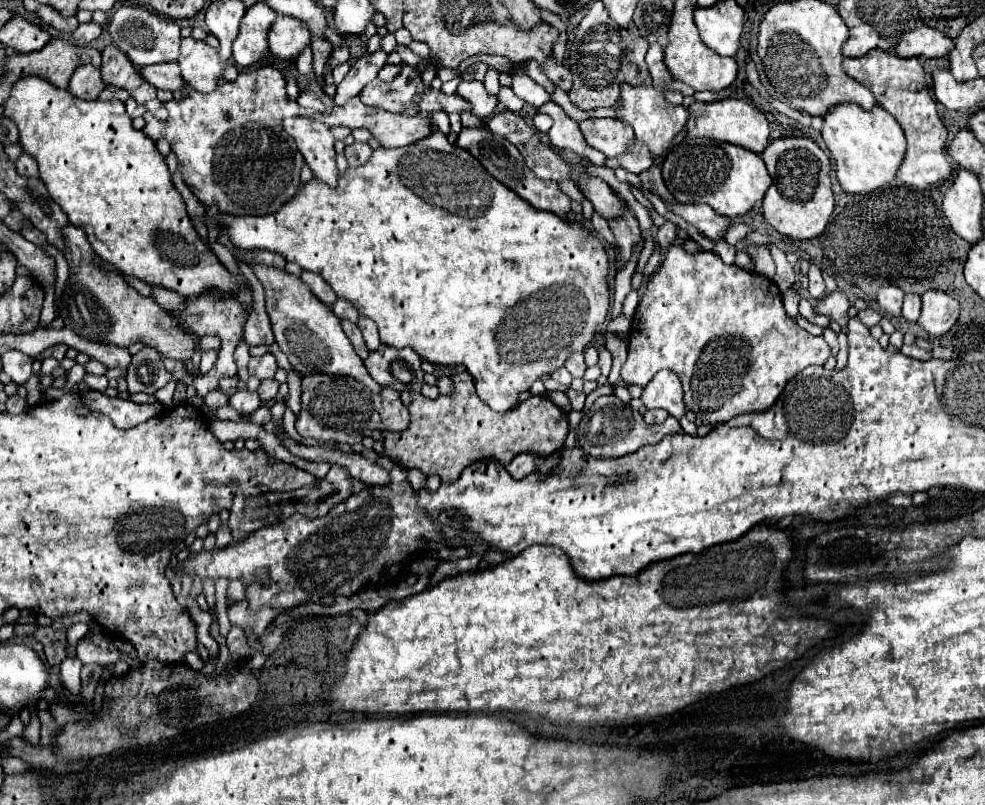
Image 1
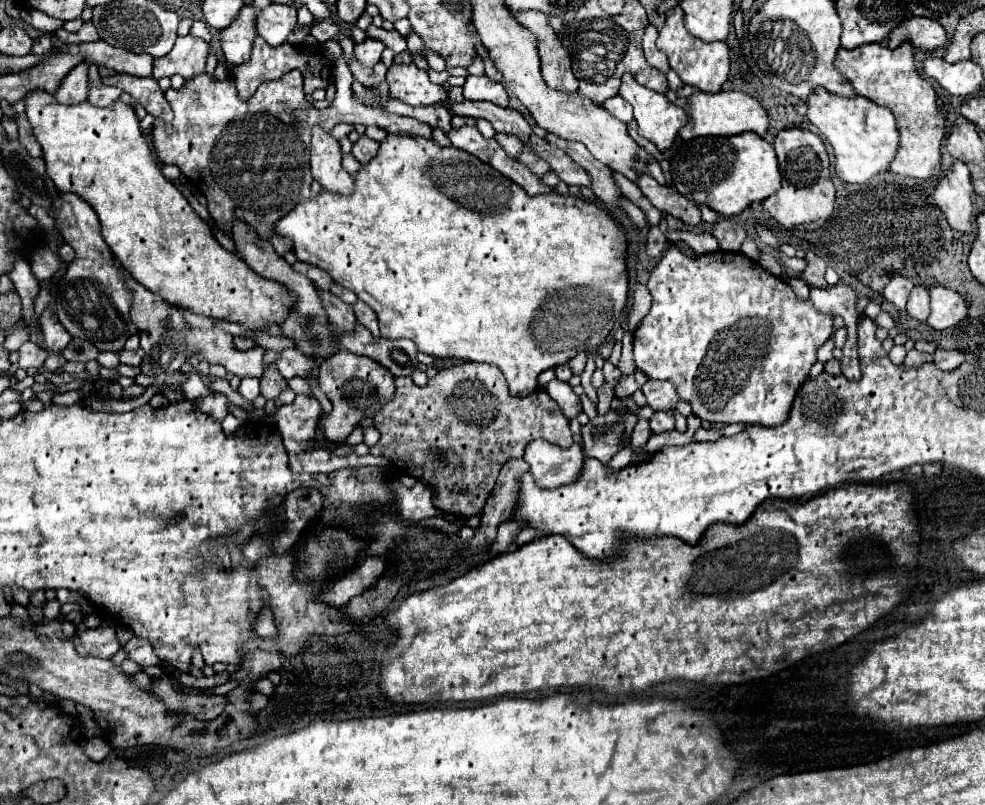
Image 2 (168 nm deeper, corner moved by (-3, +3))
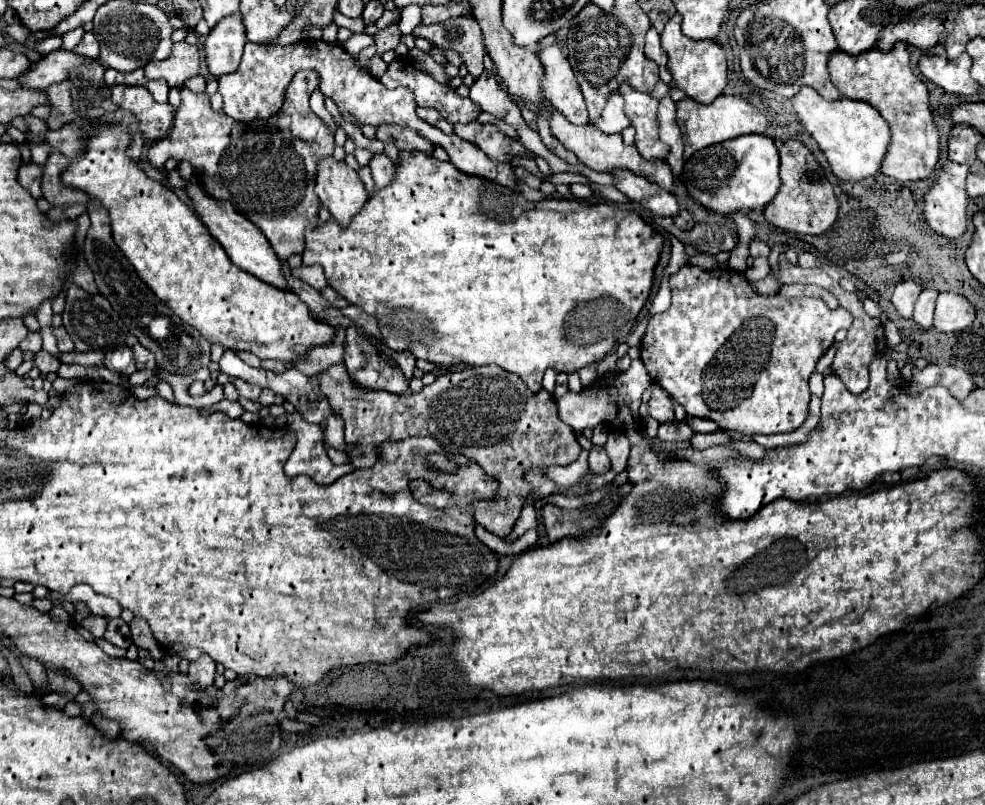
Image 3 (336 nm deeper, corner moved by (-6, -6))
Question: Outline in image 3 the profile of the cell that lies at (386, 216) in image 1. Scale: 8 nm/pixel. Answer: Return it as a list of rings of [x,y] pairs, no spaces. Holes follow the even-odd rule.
[[[400,150],[398,162],[394,166],[392,182],[386,188],[374,190],[364,204],[364,208],[352,218],[352,222],[344,228],[336,220],[328,220],[322,226],[316,226],[312,230],[306,230],[306,248],[302,254],[304,264],[320,264],[324,268],[324,274],[328,278],[328,284],[344,296],[350,304],[362,306],[366,314],[378,316],[382,324],[382,336],[384,344],[390,350],[410,350],[416,358],[452,366],[452,364],[470,364],[470,366],[488,366],[496,364],[504,368],[506,372],[518,374],[524,384],[536,394],[542,390],[542,374],[546,368],[554,368],[556,372],[576,372],[584,366],[590,366],[592,362],[602,360],[612,346],[616,344],[616,330],[618,330],[618,342],[624,340],[630,330],[636,324],[636,316],[642,310],[644,302],[648,300],[650,286],[652,286],[652,272],[658,262],[660,250],[662,250],[662,236],[646,224],[636,212],[608,204],[608,202],[590,203],[585,200],[565,200],[546,198],[540,202],[526,200],[520,192],[516,192],[516,200],[512,200],[512,218],[508,222],[496,222],[496,218],[488,218],[480,206],[476,206],[476,190],[484,186],[480,182],[480,176],[472,176],[466,172],[460,172],[450,162],[440,162],[434,156],[428,156],[424,152],[416,150]],[[402,310],[408,310],[408,316],[428,316],[428,330],[406,330],[404,322],[398,322],[396,318],[402,316]]]

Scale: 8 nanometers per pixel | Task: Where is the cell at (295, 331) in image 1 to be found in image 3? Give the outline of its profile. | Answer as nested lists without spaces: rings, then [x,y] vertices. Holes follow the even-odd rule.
[[[196,178],[188,180],[188,194],[196,206],[196,214],[200,216],[200,220],[206,224],[208,232],[220,242],[220,246],[226,250],[226,254],[230,256],[230,260],[246,270],[248,274],[260,278],[266,284],[272,284],[280,290],[290,290],[284,274],[282,274],[282,264],[276,258],[276,252],[272,250],[270,242],[264,238],[264,234],[260,234],[260,230],[254,226],[254,222],[248,222],[248,218],[244,218],[242,214],[236,214],[234,206],[230,202],[216,202],[212,198],[208,198],[208,194],[204,194],[202,186],[196,182]]]

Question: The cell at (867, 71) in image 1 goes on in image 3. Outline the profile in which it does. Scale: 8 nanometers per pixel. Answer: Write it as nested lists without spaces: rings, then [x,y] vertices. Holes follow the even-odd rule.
[[[898,42],[890,52],[872,48],[858,56],[836,50],[830,56],[828,70],[832,76],[832,84],[840,88],[844,98],[868,102],[890,124],[892,142],[882,162],[882,174],[898,182],[930,178],[940,156],[940,136],[932,118],[928,88],[910,68],[908,46],[904,42]]]

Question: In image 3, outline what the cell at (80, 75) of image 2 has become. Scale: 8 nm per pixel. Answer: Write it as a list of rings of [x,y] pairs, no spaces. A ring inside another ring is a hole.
[[[60,82],[60,84],[52,84],[46,88],[46,94],[50,98],[50,116],[48,116],[48,128],[50,130],[58,130],[64,124],[74,120],[74,110],[72,110],[72,96],[70,96],[70,88],[72,82]]]

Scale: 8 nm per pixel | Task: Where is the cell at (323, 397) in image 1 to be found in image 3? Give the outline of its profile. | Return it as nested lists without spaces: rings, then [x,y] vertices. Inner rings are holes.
[[[350,326],[344,340],[344,366],[354,386],[366,390],[386,390],[392,394],[404,394],[408,382],[396,366],[388,366],[376,346],[360,334],[358,328]]]

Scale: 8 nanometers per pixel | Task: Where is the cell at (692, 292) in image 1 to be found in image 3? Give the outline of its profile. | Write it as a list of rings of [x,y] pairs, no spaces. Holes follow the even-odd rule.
[[[684,264],[680,266],[680,270],[676,274],[672,274],[668,278],[670,284],[670,292],[672,292],[672,306],[662,312],[662,314],[654,314],[648,320],[648,328],[646,334],[642,338],[642,346],[640,346],[640,360],[644,362],[650,378],[664,388],[674,402],[682,404],[688,416],[698,416],[698,418],[710,418],[714,420],[720,430],[724,432],[736,432],[736,434],[744,434],[744,436],[752,436],[752,434],[778,434],[778,432],[792,432],[798,426],[804,424],[806,416],[808,416],[808,402],[810,402],[810,390],[808,390],[808,378],[814,372],[818,358],[832,346],[834,342],[834,334],[842,328],[850,328],[852,324],[852,316],[848,314],[848,310],[844,308],[836,308],[830,310],[824,300],[820,298],[784,298],[780,294],[772,294],[772,296],[762,296],[756,290],[752,290],[750,282],[746,280],[746,276],[742,272],[736,272],[732,268],[714,268],[714,270],[700,270],[698,266],[690,266]]]

